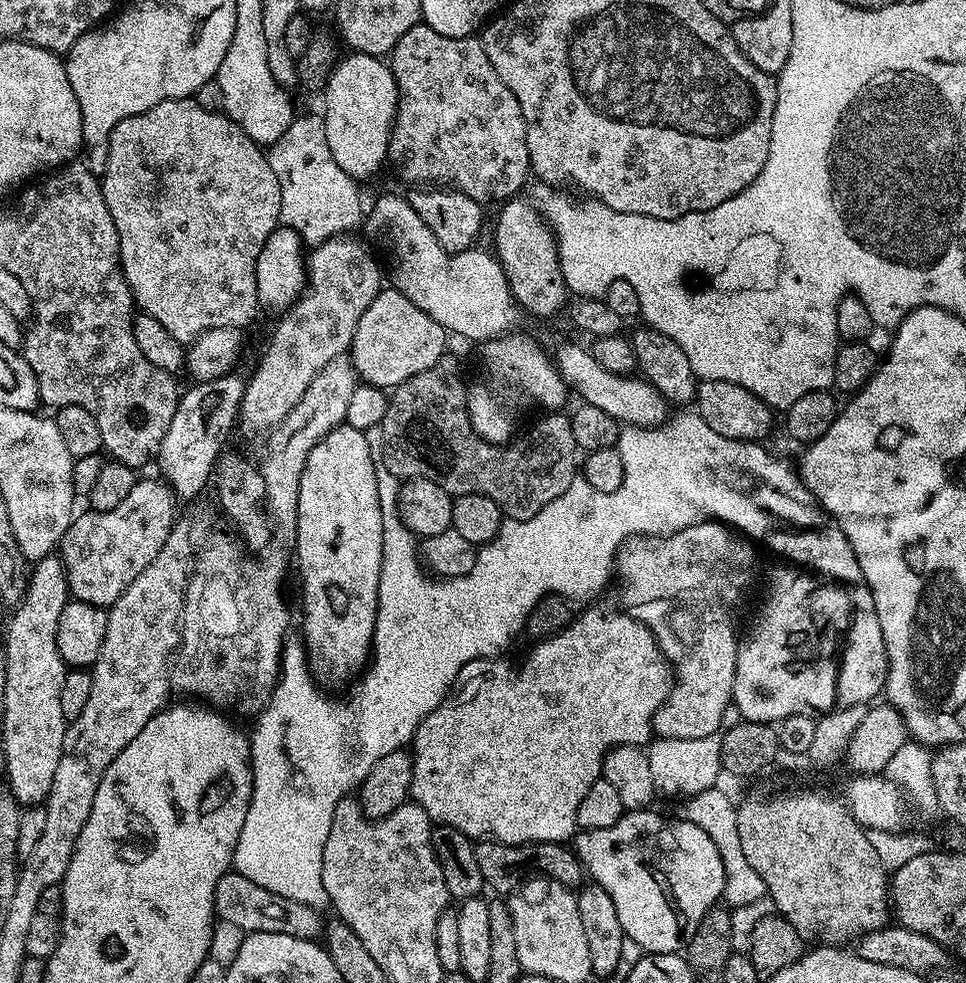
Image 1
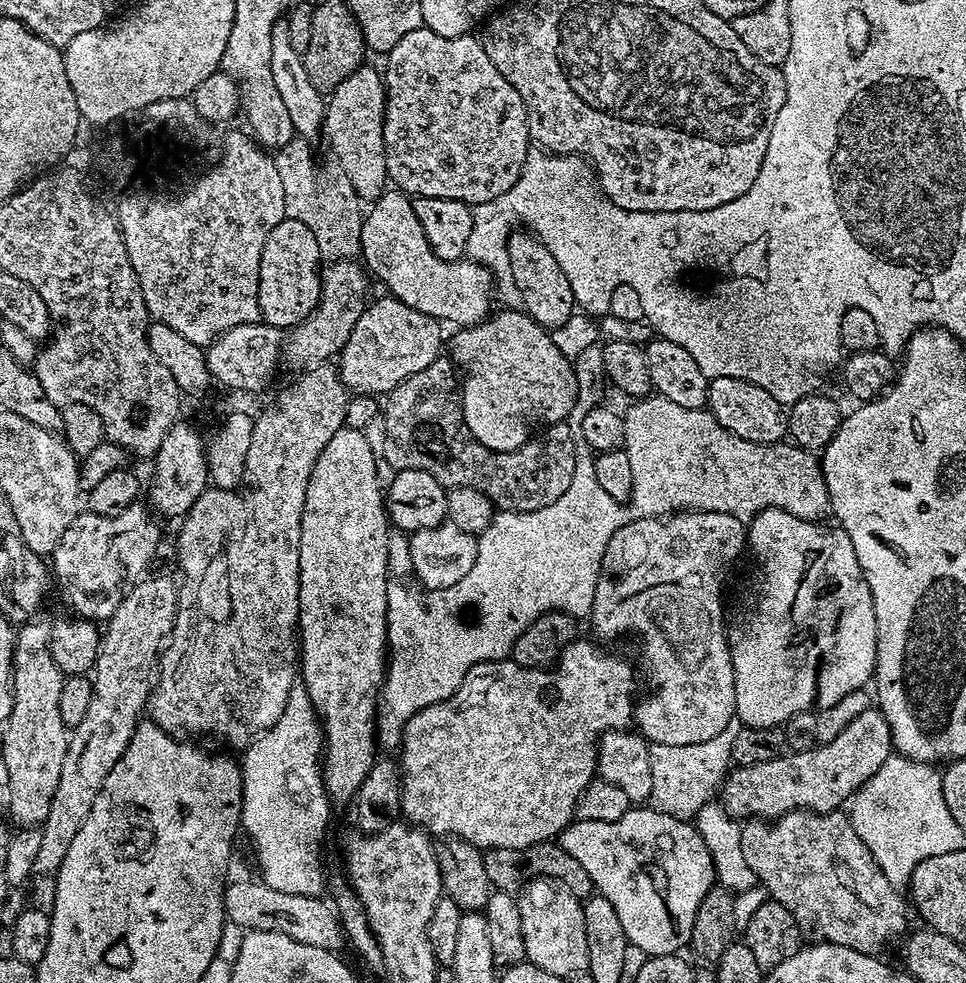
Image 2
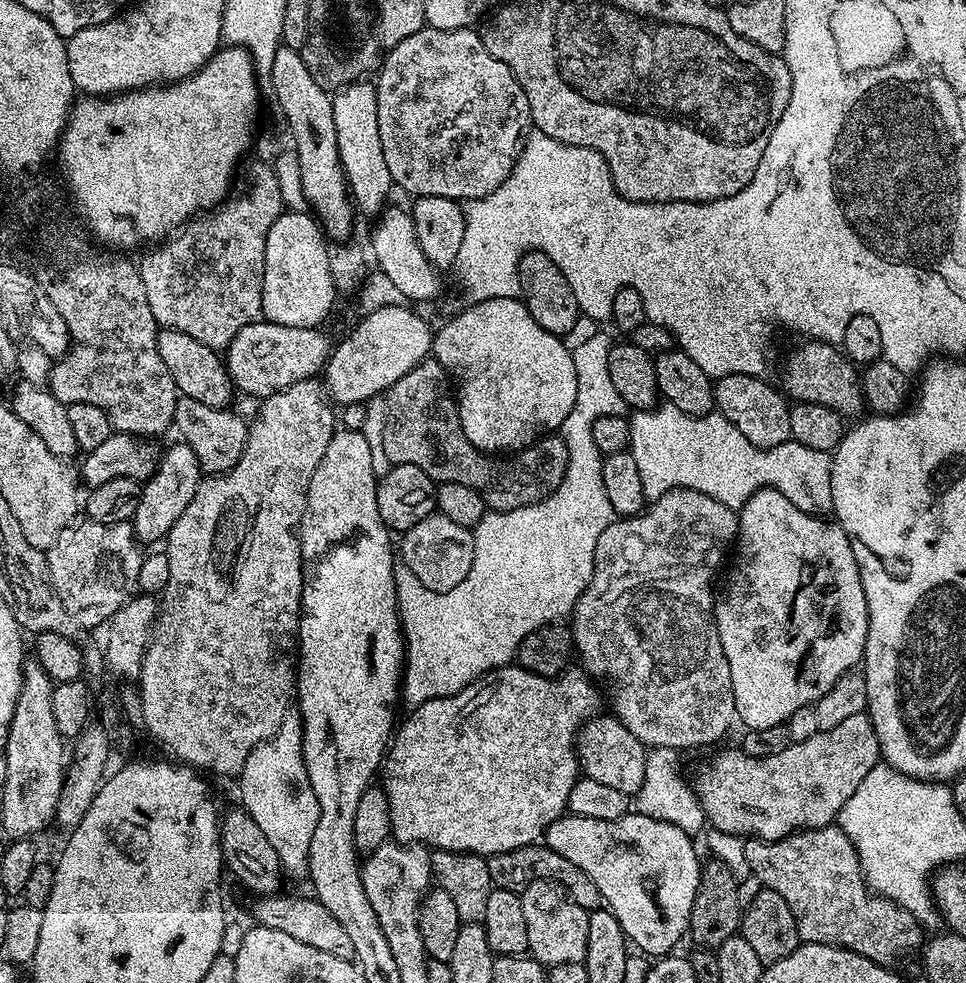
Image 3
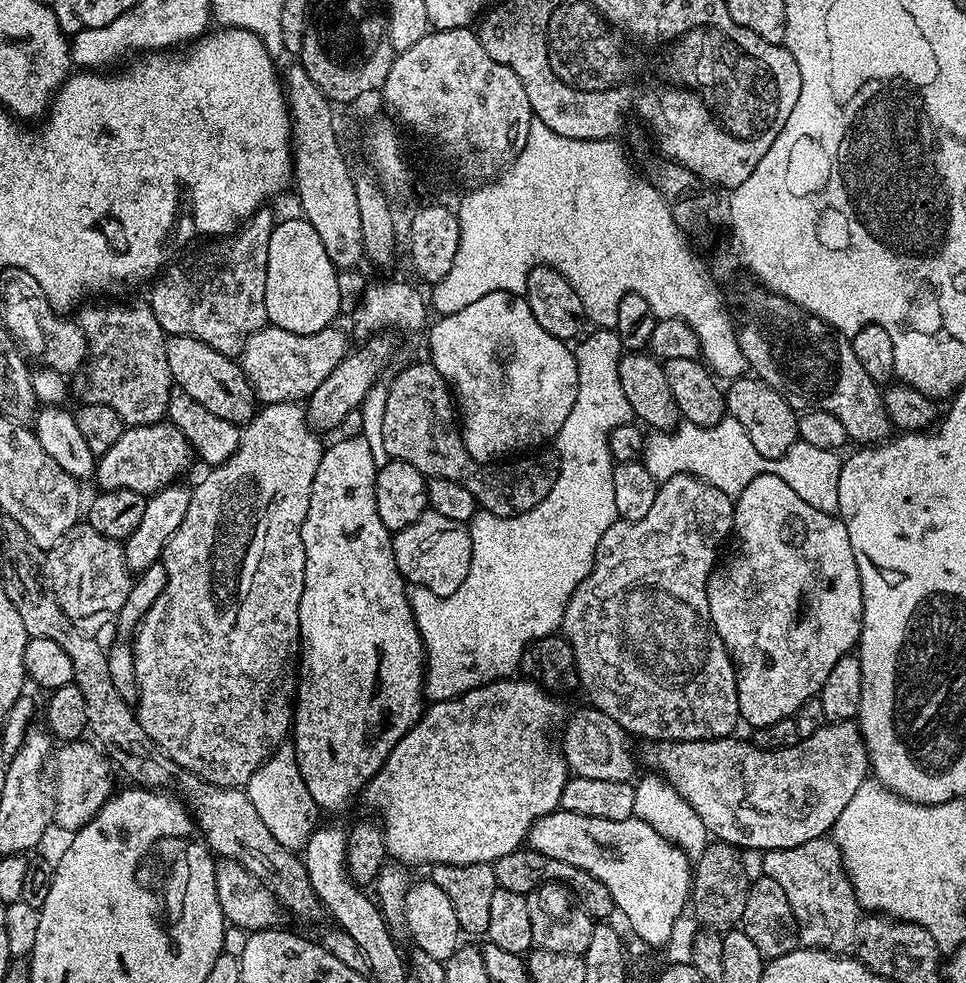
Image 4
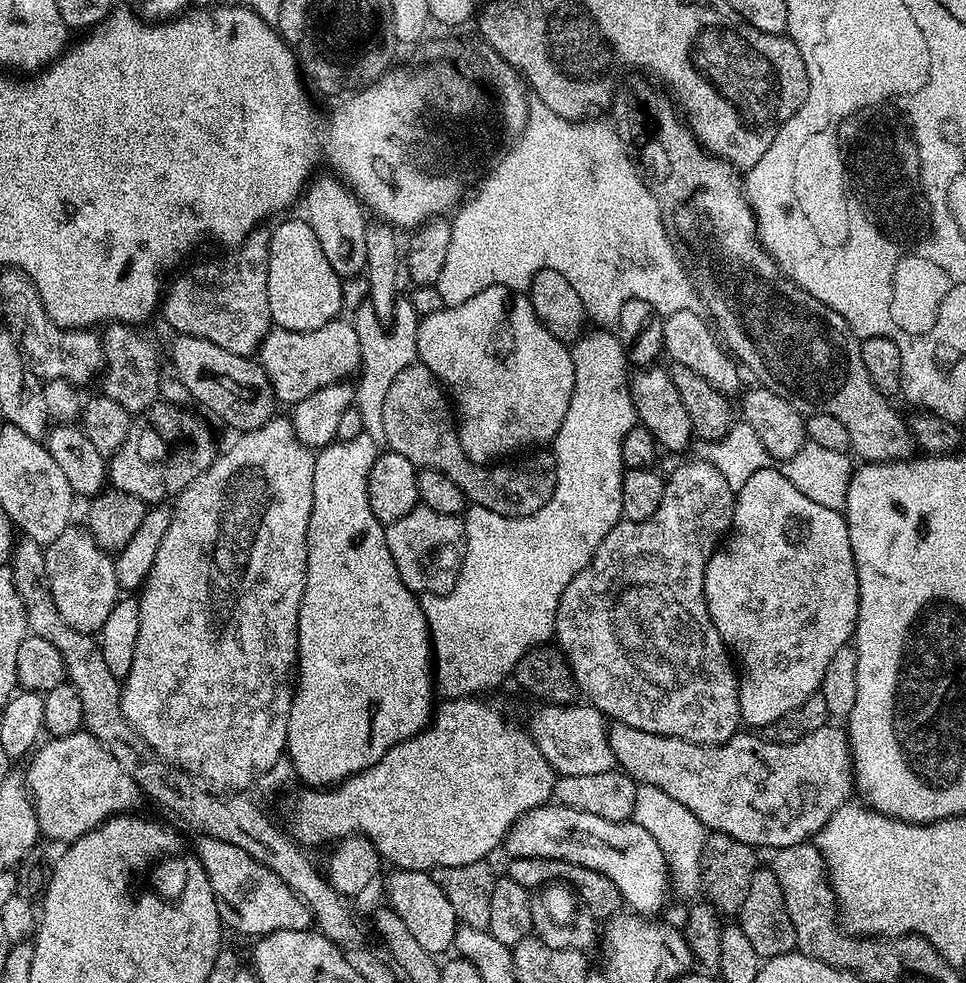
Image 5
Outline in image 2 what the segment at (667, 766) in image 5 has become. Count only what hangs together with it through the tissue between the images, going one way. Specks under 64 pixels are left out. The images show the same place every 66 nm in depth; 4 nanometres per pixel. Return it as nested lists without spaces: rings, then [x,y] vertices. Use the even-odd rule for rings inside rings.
[[[872,706],[851,720],[835,738],[815,746],[817,748],[808,748],[793,756],[785,754],[770,762],[733,767],[722,784],[724,812],[740,822],[749,818],[763,818],[772,822],[797,810],[808,814],[835,812],[843,809],[843,804],[851,796],[855,797],[861,788],[876,777],[882,762],[886,762],[893,751],[888,723]]]

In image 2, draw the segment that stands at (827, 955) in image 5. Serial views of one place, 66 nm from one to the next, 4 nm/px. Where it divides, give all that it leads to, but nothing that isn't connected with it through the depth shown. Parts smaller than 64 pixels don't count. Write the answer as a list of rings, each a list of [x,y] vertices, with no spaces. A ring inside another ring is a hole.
[[[840,810],[827,814],[789,814],[772,826],[777,828],[769,827],[764,822],[748,822],[741,827],[740,837],[746,866],[754,870],[761,885],[764,883],[768,887],[767,895],[794,914],[801,937],[812,942],[841,944],[849,948],[856,944],[856,904],[865,903],[865,898],[869,898],[873,892],[888,892],[888,881],[872,863],[866,846],[852,829],[849,817],[844,817],[844,814]]]

